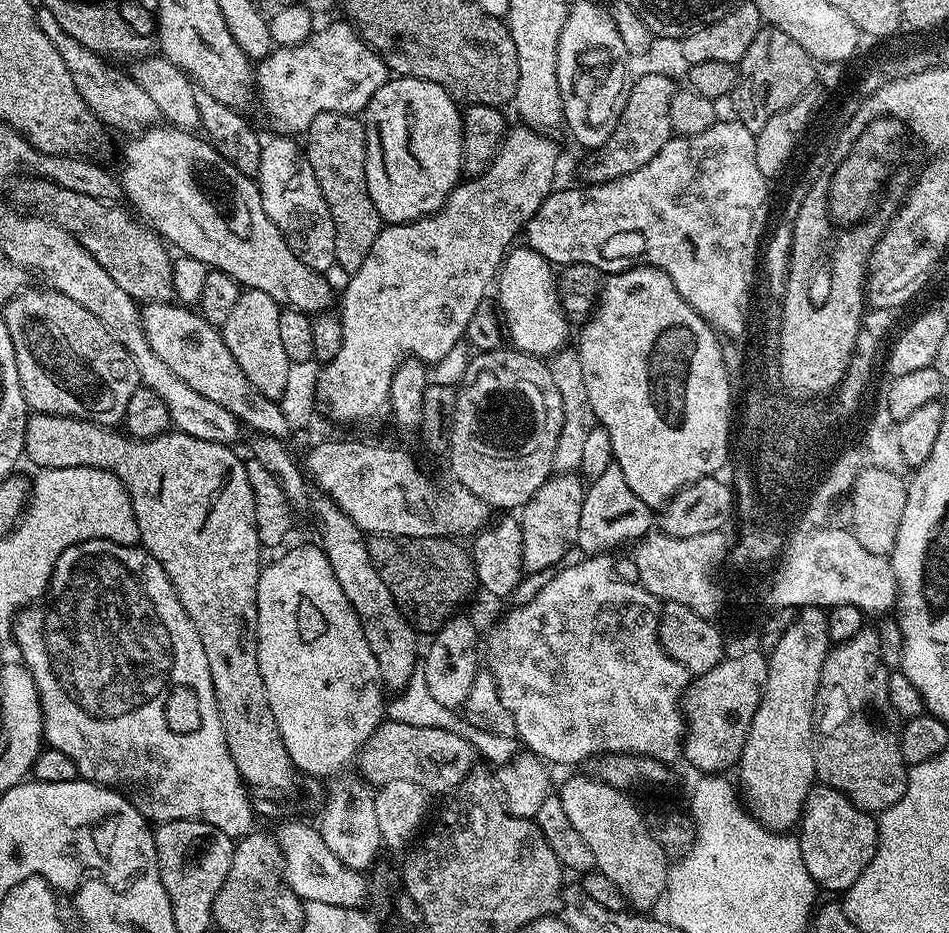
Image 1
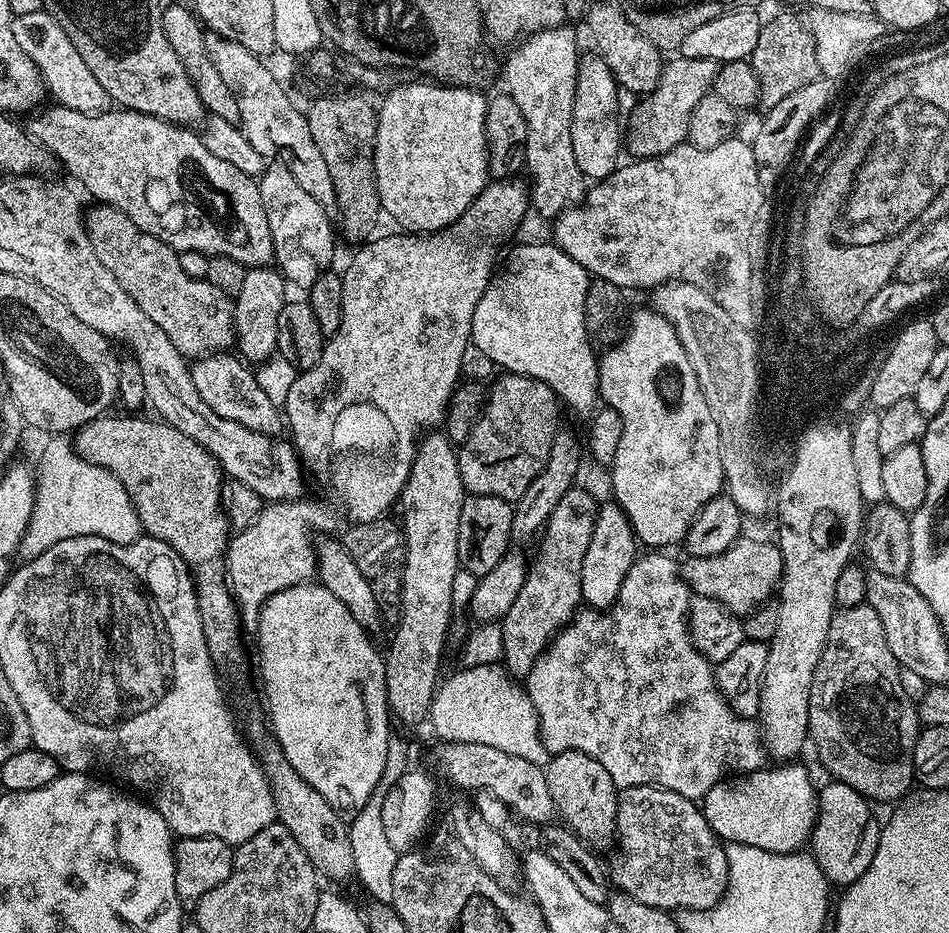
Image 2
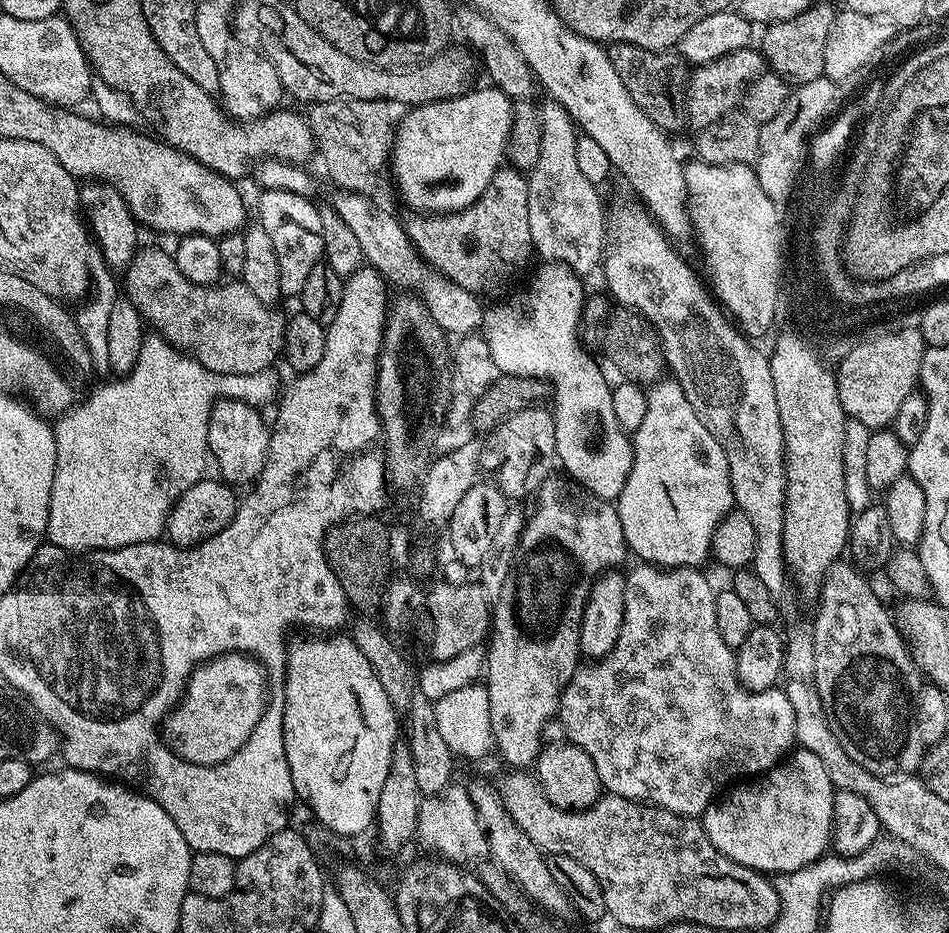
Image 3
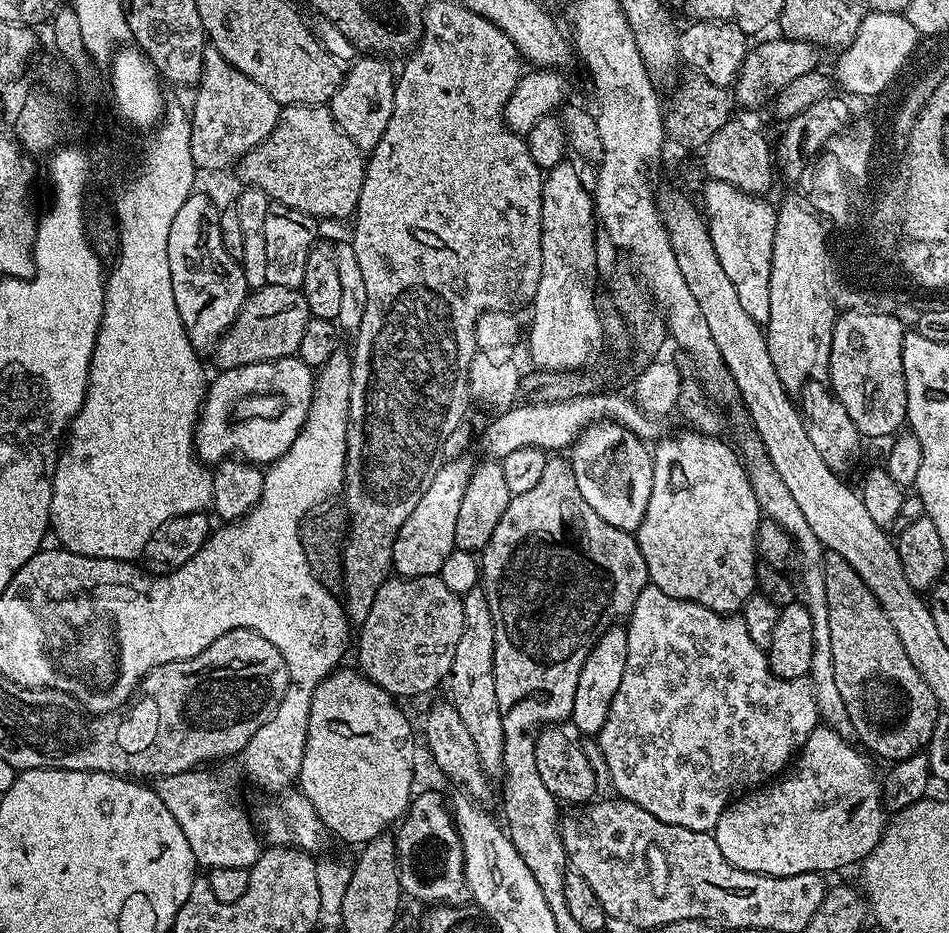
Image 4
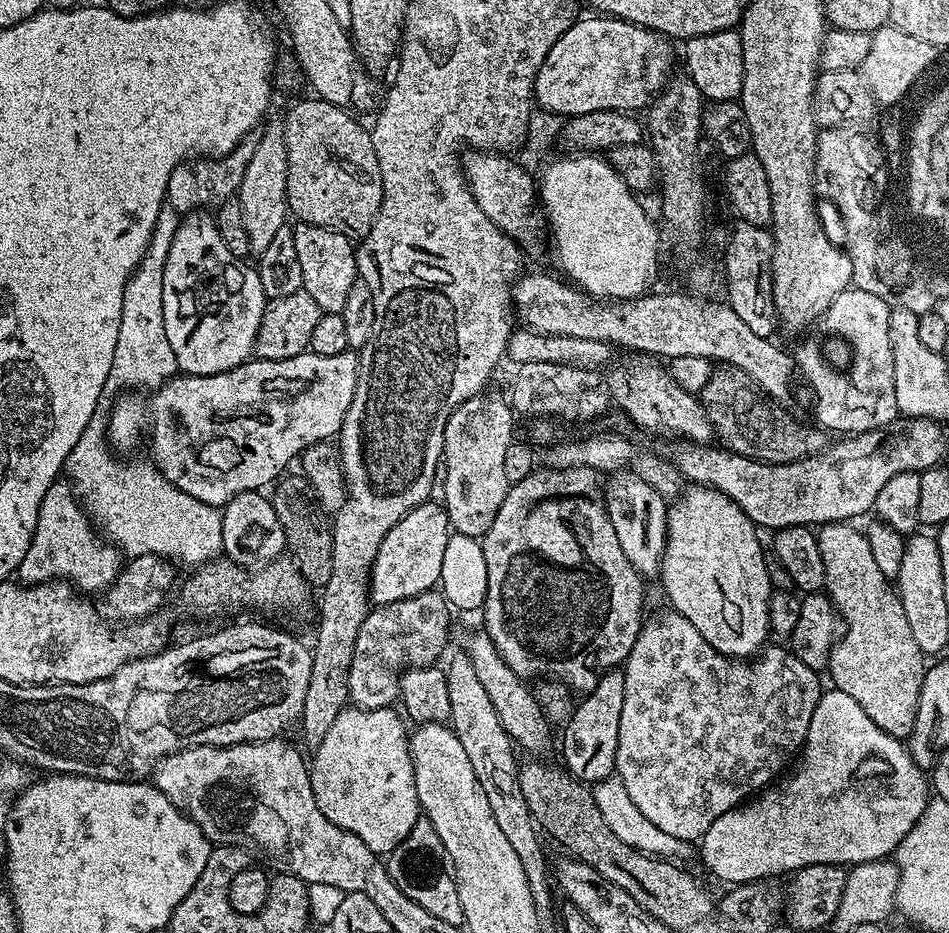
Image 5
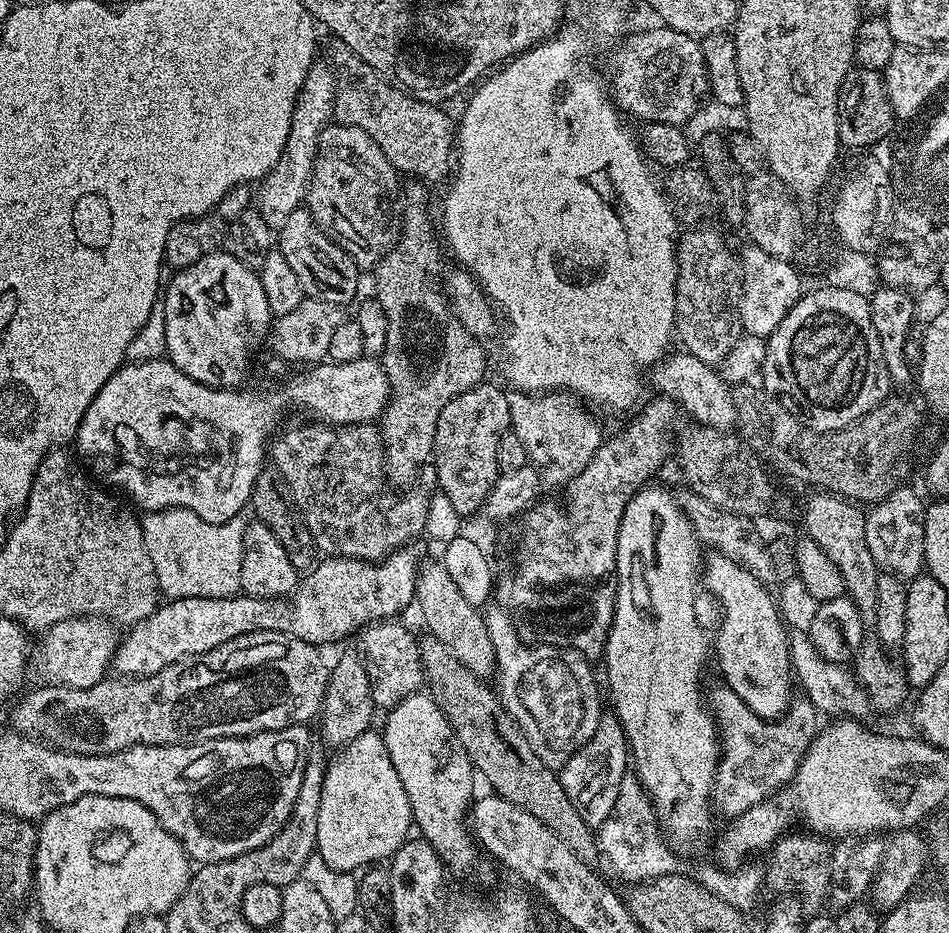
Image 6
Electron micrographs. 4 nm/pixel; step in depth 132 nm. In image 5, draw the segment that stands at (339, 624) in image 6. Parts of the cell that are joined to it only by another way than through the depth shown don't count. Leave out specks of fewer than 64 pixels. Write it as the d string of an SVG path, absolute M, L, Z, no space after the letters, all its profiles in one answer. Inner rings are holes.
M425 502L410 510L382 540L368 582L368 595L373 605L402 602L404 598L433 591L439 585L450 525L443 503L432 503Z

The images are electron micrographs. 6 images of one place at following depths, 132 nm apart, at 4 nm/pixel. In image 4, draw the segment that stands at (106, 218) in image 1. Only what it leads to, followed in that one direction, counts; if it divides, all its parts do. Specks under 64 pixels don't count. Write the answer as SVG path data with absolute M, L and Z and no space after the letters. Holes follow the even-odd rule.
M269 283L263 288L255 289L244 301L236 320L216 343L214 355L216 355L217 369L241 368L258 362L295 356L309 318L306 298L301 289L274 286Z

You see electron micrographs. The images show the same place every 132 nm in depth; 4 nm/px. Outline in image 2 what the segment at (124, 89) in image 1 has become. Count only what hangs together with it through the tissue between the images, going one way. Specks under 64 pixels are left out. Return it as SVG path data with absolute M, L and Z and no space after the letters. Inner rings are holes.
M41 10L21 16L13 15L12 29L14 38L18 38L18 46L22 46L22 50L30 58L30 62L34 62L34 66L40 71L47 95L51 99L53 96L56 99L53 101L59 107L82 110L82 114L91 116L109 111L110 101L106 90L102 90L98 78L94 78L94 74L90 74L86 62L82 62L82 54L78 54L78 50L74 50L74 42L70 42L70 38L66 38L66 30L62 30L62 26L58 26L58 22L51 14Z

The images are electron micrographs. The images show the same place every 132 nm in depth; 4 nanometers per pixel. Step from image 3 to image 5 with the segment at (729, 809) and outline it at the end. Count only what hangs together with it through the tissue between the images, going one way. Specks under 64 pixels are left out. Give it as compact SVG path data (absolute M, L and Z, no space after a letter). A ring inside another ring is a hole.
M835 686L829 687L829 692L827 689L820 693L799 760L800 765L793 770L792 776L777 779L759 794L722 814L699 841L705 866L718 879L725 880L725 885L764 882L783 872L795 874L806 866L851 866L891 857L902 838L914 830L930 799L929 777L925 769L914 762L907 743L874 726L862 706Z

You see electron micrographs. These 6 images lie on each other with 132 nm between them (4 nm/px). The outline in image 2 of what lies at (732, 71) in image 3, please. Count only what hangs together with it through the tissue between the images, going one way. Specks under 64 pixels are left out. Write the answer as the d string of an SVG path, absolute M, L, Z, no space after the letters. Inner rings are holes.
M677 55L664 65L658 86L650 93L641 95L636 109L626 120L626 152L629 157L650 160L685 143L688 138L690 114L703 96L712 91L712 84L720 72L720 65L710 58L686 58Z

